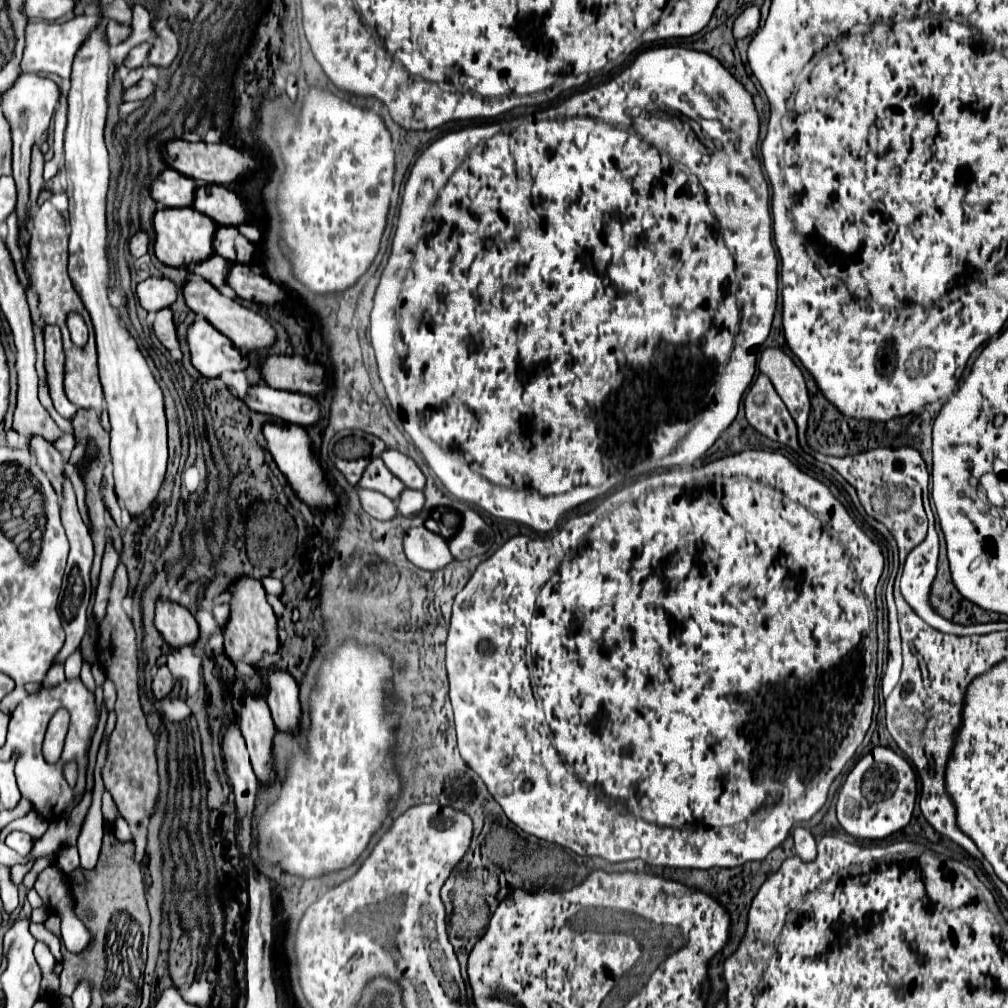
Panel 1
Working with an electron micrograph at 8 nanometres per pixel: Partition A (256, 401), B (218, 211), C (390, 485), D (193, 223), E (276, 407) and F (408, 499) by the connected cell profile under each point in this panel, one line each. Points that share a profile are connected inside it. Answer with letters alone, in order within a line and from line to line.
A E
B
C
D
F

